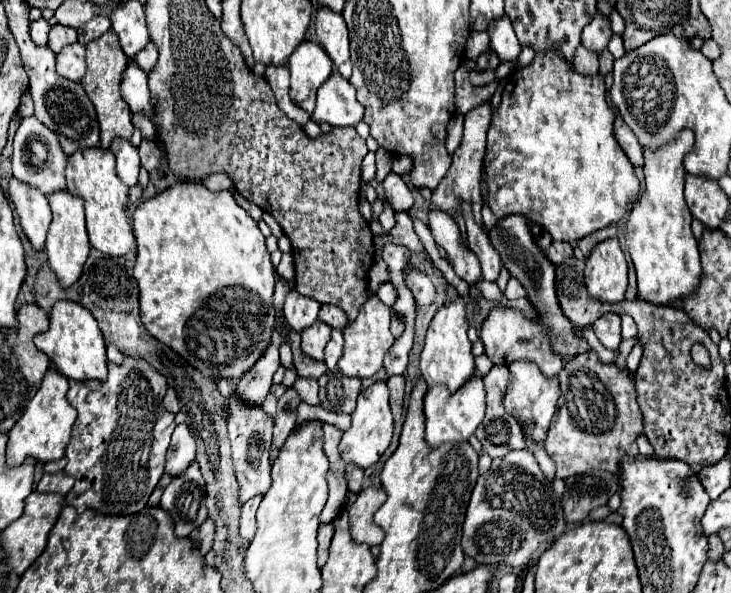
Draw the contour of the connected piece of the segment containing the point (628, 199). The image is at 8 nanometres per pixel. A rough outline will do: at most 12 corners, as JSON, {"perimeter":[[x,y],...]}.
{"perimeter":[[514,70],[484,158],[496,218],[554,240],[640,194],[602,74]]}

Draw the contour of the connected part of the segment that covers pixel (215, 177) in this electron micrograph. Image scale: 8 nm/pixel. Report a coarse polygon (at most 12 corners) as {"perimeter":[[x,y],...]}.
{"perimeter":[[208,174],[202,184],[208,190],[234,190],[226,174]]}

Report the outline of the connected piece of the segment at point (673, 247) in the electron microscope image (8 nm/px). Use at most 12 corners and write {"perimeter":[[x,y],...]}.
{"perimeter":[[694,132],[644,148],[626,224],[638,294],[686,298],[700,252],[684,200]]}

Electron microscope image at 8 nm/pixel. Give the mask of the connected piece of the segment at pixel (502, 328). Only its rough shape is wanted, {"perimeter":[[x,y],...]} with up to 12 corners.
{"perimeter":[[494,306],[480,340],[492,364],[532,360],[558,376],[548,332],[522,310]]}

